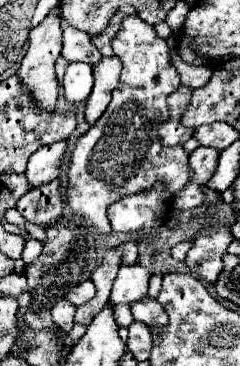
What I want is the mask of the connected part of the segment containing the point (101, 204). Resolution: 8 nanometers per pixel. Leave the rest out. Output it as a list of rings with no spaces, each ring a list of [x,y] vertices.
[[[138,16],[122,20],[122,28],[112,40],[112,50],[122,60],[118,88],[112,92],[112,102],[100,120],[82,134],[70,154],[66,202],[70,210],[86,218],[102,236],[110,234],[106,210],[116,200],[152,190],[156,182],[164,184],[164,194],[172,202],[190,182],[188,154],[182,146],[160,146],[154,130],[154,120],[168,114],[166,96],[180,86],[180,76],[172,64],[174,50],[166,40],[158,38],[154,28]]]

